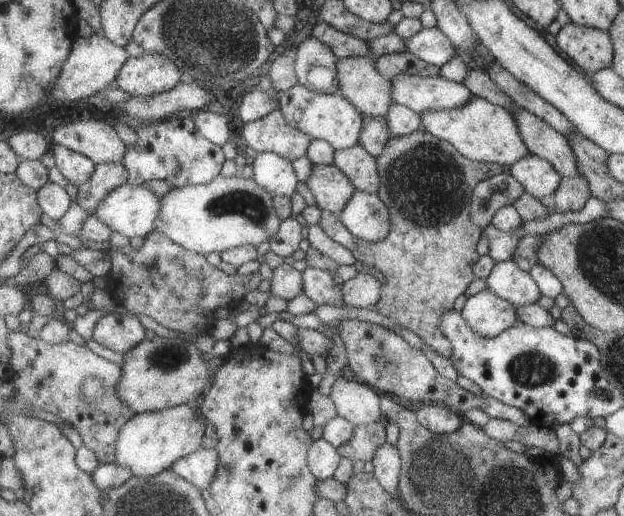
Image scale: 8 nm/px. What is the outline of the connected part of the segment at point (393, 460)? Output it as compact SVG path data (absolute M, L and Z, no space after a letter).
M388 442L380 445L372 463L374 473L386 491L388 491L392 497L401 499L398 485L400 485L403 459L399 447Z

